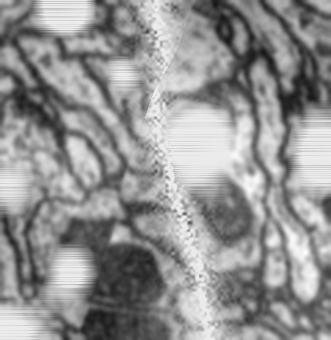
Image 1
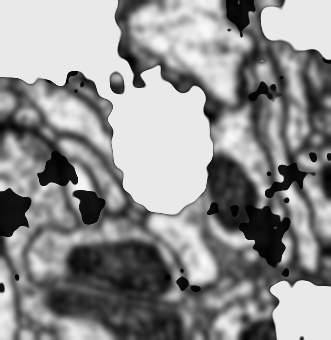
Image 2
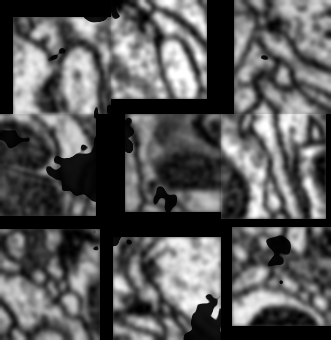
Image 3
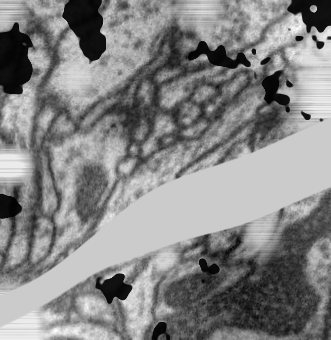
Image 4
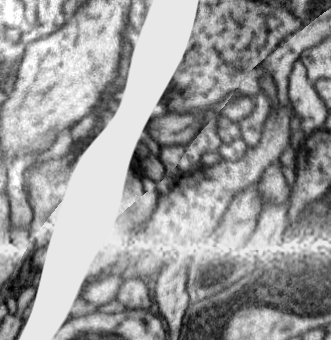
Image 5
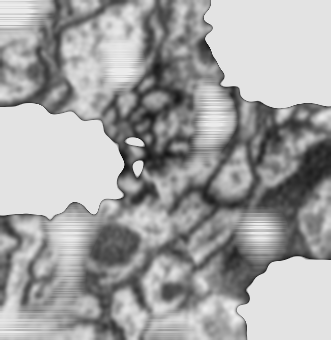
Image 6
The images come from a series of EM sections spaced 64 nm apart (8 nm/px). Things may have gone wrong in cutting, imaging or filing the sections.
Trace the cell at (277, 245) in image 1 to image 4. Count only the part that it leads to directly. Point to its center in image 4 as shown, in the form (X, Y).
(49, 200)

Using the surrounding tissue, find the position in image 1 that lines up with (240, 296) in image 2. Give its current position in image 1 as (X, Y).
(233, 319)

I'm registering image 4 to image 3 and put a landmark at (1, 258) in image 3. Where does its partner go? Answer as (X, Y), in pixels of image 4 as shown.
(197, 124)

